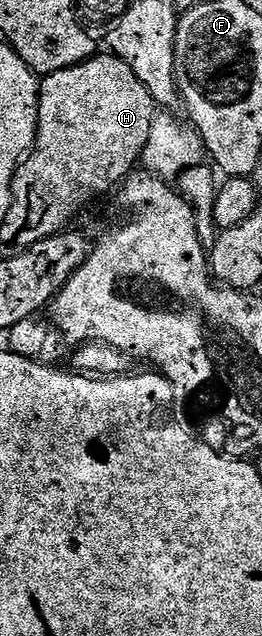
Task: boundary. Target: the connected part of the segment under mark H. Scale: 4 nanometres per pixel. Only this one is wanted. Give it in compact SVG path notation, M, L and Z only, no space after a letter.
M93 55L78 65L47 74L40 81L39 120L52 123L58 117L96 117L92 129L100 137L100 165L104 165L104 177L100 181L112 181L119 186L125 180L120 173L128 177L124 165L128 161L136 165L141 160L158 106L121 57L100 56Z

